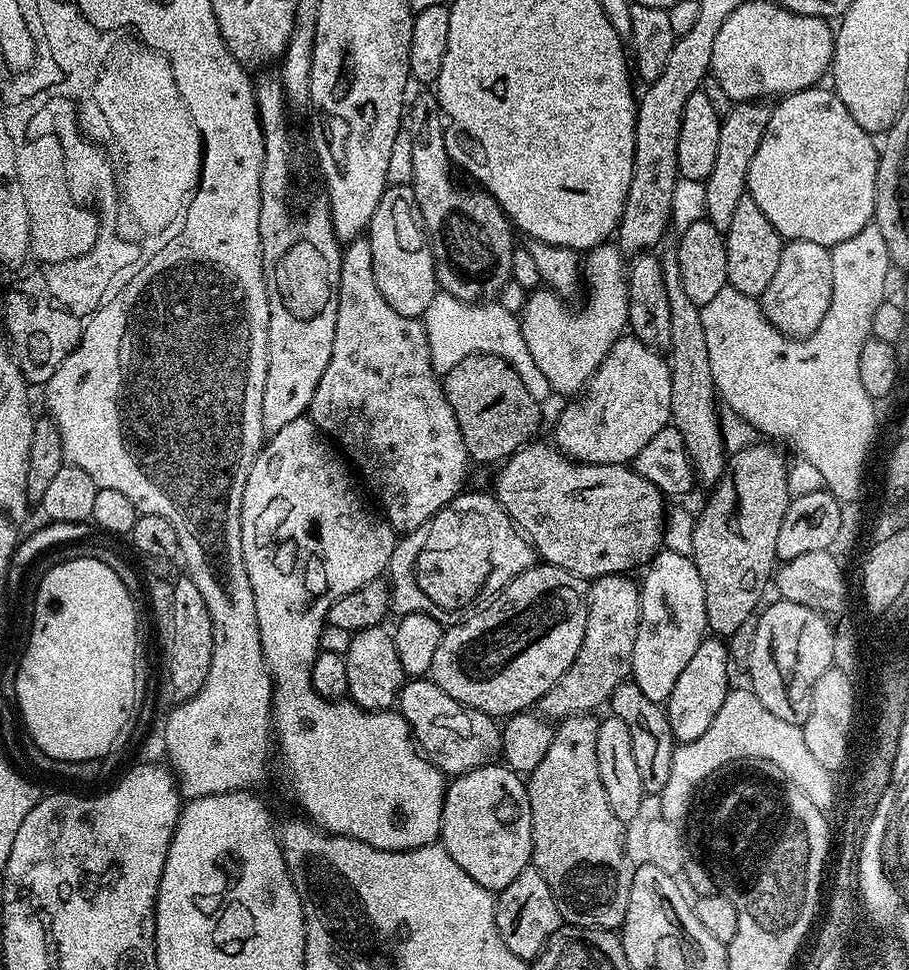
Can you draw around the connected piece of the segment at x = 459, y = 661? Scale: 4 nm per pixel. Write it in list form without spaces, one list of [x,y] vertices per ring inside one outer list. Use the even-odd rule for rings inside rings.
[[[537,563],[510,581],[498,598],[444,628],[430,679],[467,708],[493,718],[515,716],[531,709],[570,670],[587,621],[585,581],[553,564]]]

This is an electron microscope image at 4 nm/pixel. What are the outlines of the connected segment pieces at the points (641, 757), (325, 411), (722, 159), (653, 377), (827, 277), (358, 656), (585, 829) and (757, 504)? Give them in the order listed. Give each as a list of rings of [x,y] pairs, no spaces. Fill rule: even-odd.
[[[625,682],[612,691],[610,712],[626,722],[626,730],[630,730],[634,763],[638,766],[645,793],[659,794],[662,786],[666,786],[666,778],[670,778],[670,762],[677,746],[677,741],[672,738],[667,711],[661,705],[650,702],[650,698],[646,698],[646,694],[642,694],[634,682]]]
[[[367,238],[349,240],[343,245],[340,254],[340,291],[338,292],[338,322],[334,330],[334,350],[330,354],[330,362],[326,362],[326,370],[322,373],[322,380],[318,382],[318,388],[314,390],[314,398],[310,402],[307,415],[316,423],[317,428],[324,433],[329,441],[338,443],[344,447],[343,455],[354,465],[355,471],[362,477],[363,483],[368,483],[367,491],[376,495],[380,503],[379,511],[382,513],[388,525],[396,529],[397,533],[412,532],[415,528],[423,529],[428,521],[436,515],[436,511],[444,508],[456,496],[459,496],[465,487],[464,475],[468,472],[470,457],[466,450],[466,442],[462,442],[462,430],[458,426],[458,418],[454,418],[454,410],[450,402],[446,402],[446,394],[441,377],[432,368],[432,351],[428,345],[428,335],[424,329],[423,319],[406,314],[398,314],[386,298],[382,298],[382,290],[374,282],[374,266],[370,254],[370,242]]]
[[[764,102],[733,103],[730,114],[720,121],[718,134],[718,154],[714,157],[714,170],[710,170],[704,181],[706,190],[706,219],[720,232],[727,233],[730,222],[734,219],[734,210],[746,194],[750,162],[762,142],[762,134],[768,125],[769,105]]]
[[[631,334],[621,336],[583,393],[565,403],[556,420],[555,447],[581,464],[627,465],[671,421],[671,377],[667,359],[657,349]]]
[[[805,240],[787,241],[782,258],[778,258],[778,270],[762,297],[764,317],[785,336],[812,336],[822,318],[826,318],[833,290],[834,266],[829,245]]]
[[[384,626],[364,628],[360,632],[352,633],[352,641],[349,648],[343,652],[346,662],[346,682],[348,683],[348,696],[353,704],[359,708],[365,708],[367,712],[382,712],[391,709],[397,703],[400,689],[406,683],[406,677],[402,670],[402,662],[398,662],[398,650],[392,641],[392,632]]]
[[[595,715],[567,716],[555,725],[550,742],[550,750],[546,750],[546,758],[534,766],[534,770],[527,773],[526,787],[530,798],[530,810],[532,811],[532,864],[546,878],[546,886],[556,899],[556,905],[560,911],[560,919],[565,925],[573,928],[607,928],[616,930],[621,927],[626,918],[626,906],[630,902],[630,886],[632,885],[633,865],[628,865],[628,848],[624,845],[625,821],[616,817],[614,810],[610,810],[610,801],[606,798],[606,786],[602,786],[602,778],[598,774],[598,730],[600,720]]]
[[[757,442],[731,453],[726,460],[726,474],[720,477],[714,490],[709,491],[712,493],[704,509],[695,517],[691,558],[694,566],[698,566],[706,594],[708,632],[720,638],[732,637],[742,622],[757,615],[760,599],[770,588],[778,564],[778,529],[782,527],[782,518],[786,518],[790,503],[789,461],[771,446],[776,447],[768,442]],[[732,492],[736,495],[733,512]]]

